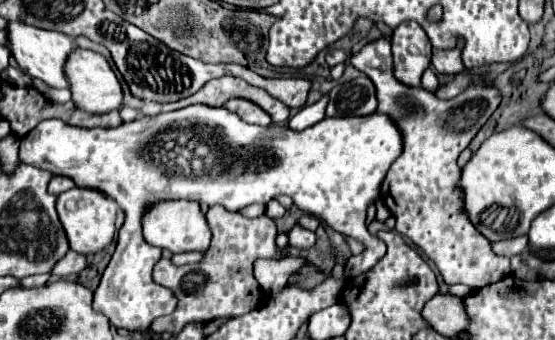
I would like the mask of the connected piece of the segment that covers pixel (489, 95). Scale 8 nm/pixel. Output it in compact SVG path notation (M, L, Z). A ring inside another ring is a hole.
M384 38L366 44L350 62L374 82L378 90L378 112L392 116L404 136L404 152L390 166L382 186L382 198L390 204L388 210L396 218L396 232L408 236L424 250L438 266L446 284L482 288L508 276L510 260L496 256L490 242L470 224L462 210L462 196L456 190L460 180L456 160L498 108L500 92L494 86L484 86L482 78L472 78L474 84L452 100L440 100L424 88L408 88L392 74L390 42Z

